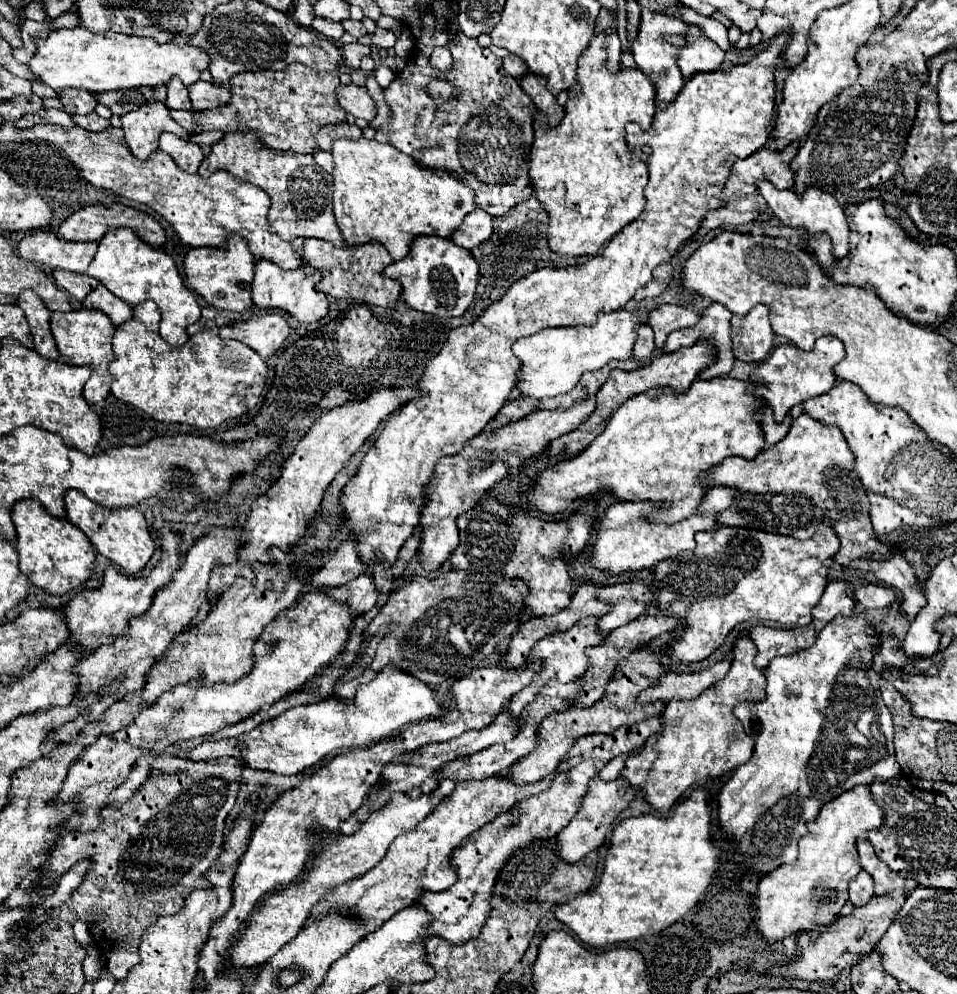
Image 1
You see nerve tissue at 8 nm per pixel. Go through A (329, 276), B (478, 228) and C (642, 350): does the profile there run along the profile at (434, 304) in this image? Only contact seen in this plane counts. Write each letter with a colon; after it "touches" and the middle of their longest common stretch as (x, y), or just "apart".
A: touches (393, 278)
B: touches (458, 246)
C: apart

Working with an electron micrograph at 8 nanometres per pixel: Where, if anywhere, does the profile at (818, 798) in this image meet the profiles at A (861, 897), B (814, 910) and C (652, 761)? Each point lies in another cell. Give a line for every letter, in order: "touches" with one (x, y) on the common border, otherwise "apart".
A: apart
B: touches (806, 828)
C: touches (742, 726)

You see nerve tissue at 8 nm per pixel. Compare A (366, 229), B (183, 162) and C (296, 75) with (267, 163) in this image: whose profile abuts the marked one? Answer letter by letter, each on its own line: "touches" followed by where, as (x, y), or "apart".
A: touches (333, 211)
B: touches (199, 165)
C: touches (256, 139)

